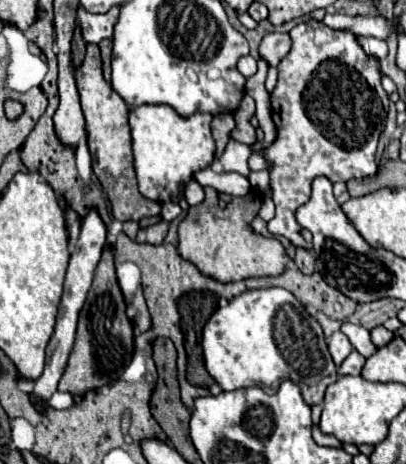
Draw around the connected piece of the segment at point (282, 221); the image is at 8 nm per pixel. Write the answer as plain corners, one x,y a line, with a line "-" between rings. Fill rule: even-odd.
305,21
295,25
291,31
291,51
287,57
281,59
277,71
277,87
271,93
271,109
273,109
273,123
277,127
275,141
263,149
265,161
269,161
269,175
271,175
271,195
275,201
275,217
267,223
273,235
287,237
297,249
311,249
303,235
301,225
297,225
295,209
309,199
311,181
317,175
325,175
331,183
349,181
349,179
363,179
377,171
375,151
379,133
385,127
389,95
381,87
381,73
377,67
377,59
363,53
355,35
349,31
333,31
321,21

